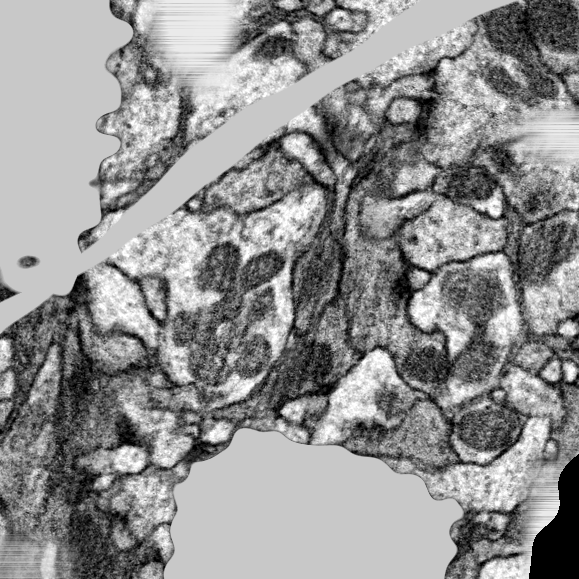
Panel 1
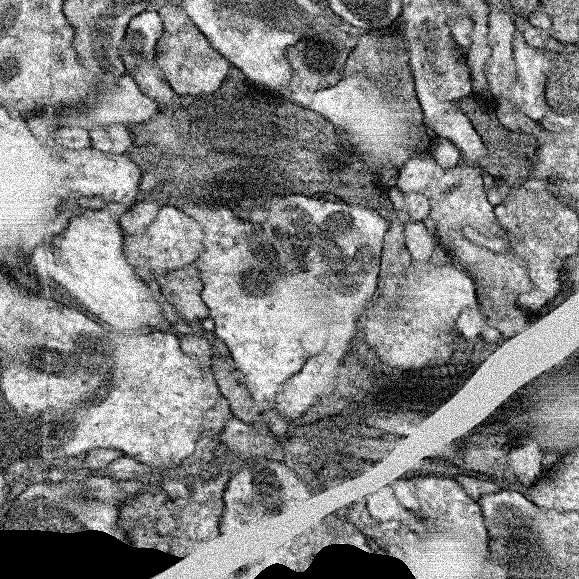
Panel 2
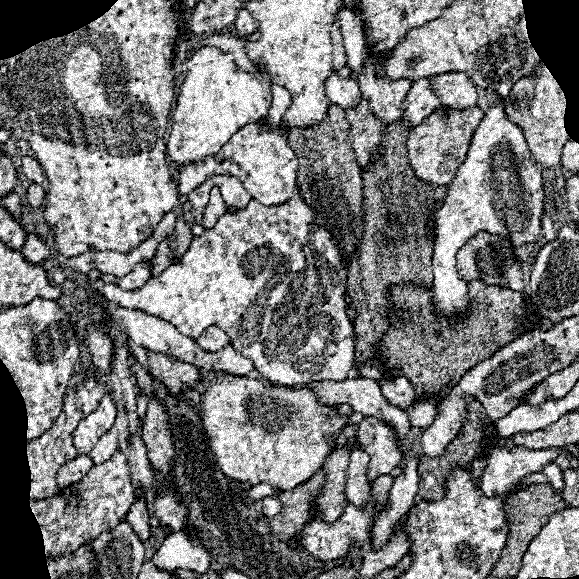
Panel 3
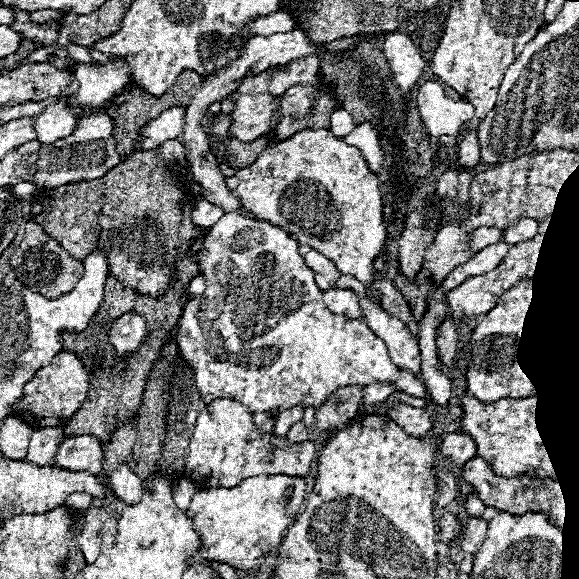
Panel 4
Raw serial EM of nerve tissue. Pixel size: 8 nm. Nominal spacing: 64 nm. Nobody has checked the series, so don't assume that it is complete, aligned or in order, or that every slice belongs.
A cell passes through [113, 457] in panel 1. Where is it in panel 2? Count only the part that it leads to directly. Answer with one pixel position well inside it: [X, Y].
[471, 324]

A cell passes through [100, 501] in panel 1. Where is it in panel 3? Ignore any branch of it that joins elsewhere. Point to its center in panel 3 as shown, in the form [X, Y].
[294, 504]

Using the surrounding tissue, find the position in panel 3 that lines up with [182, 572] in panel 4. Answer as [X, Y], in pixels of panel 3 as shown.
[254, 28]

